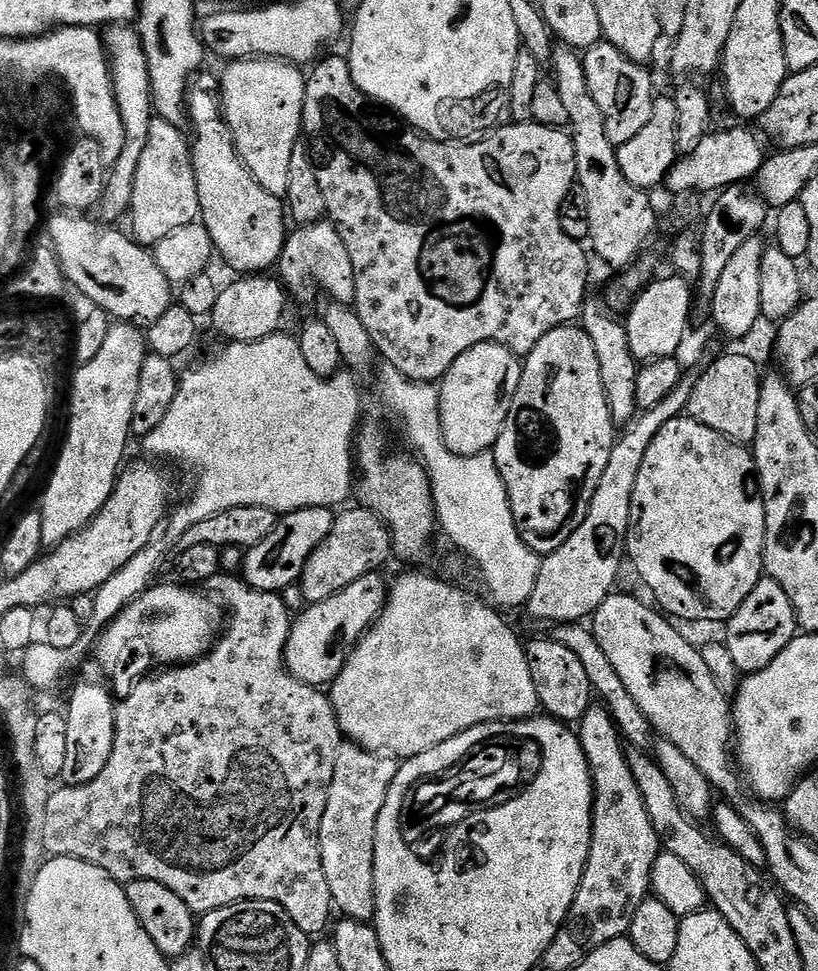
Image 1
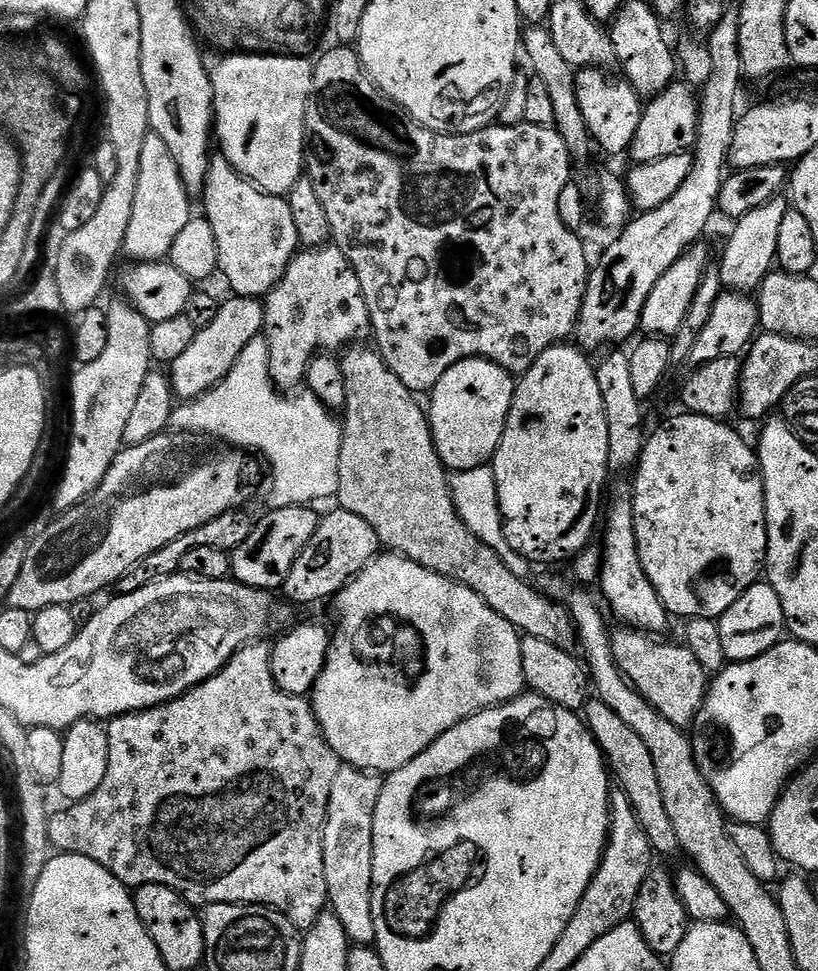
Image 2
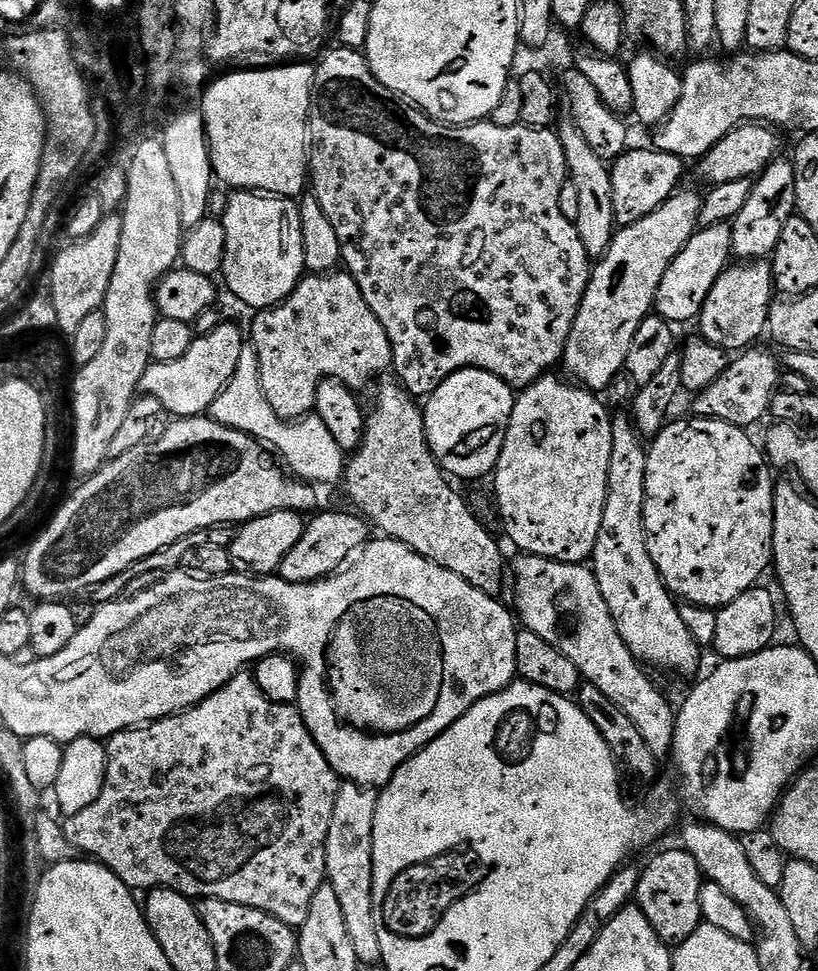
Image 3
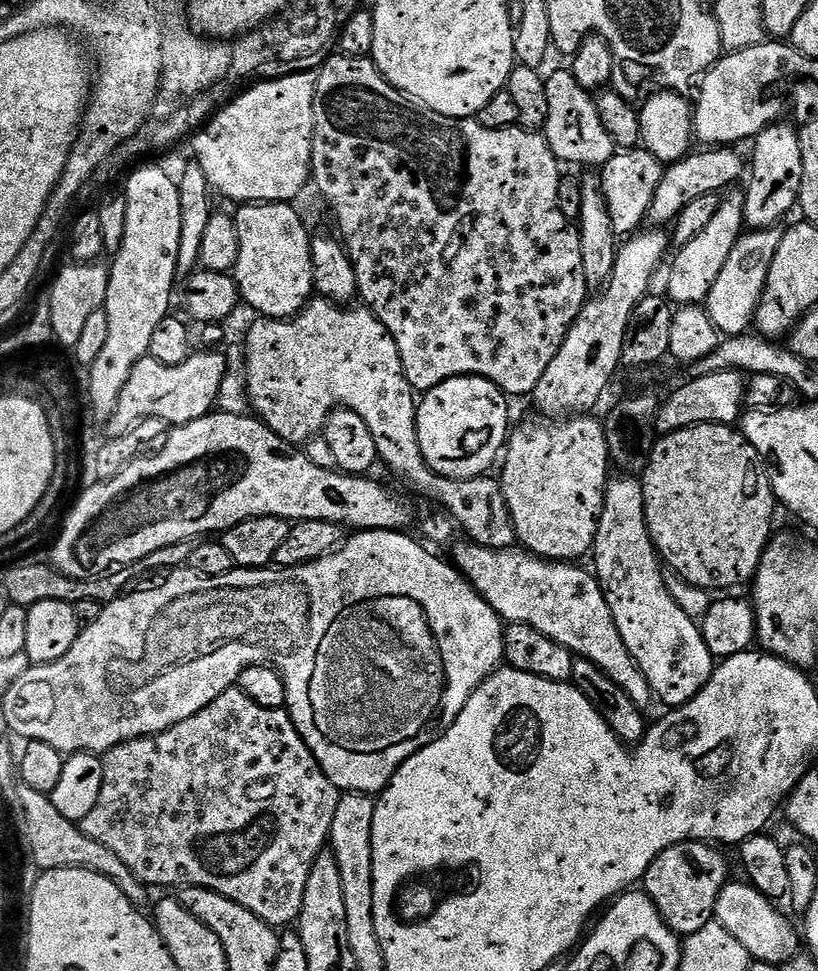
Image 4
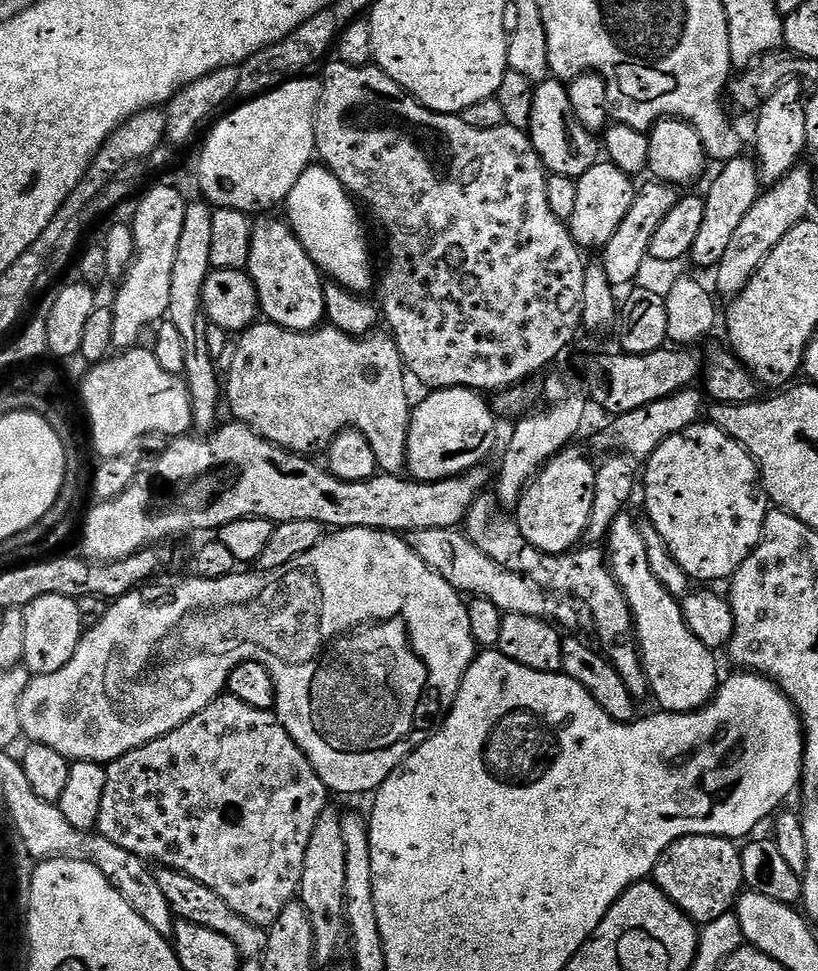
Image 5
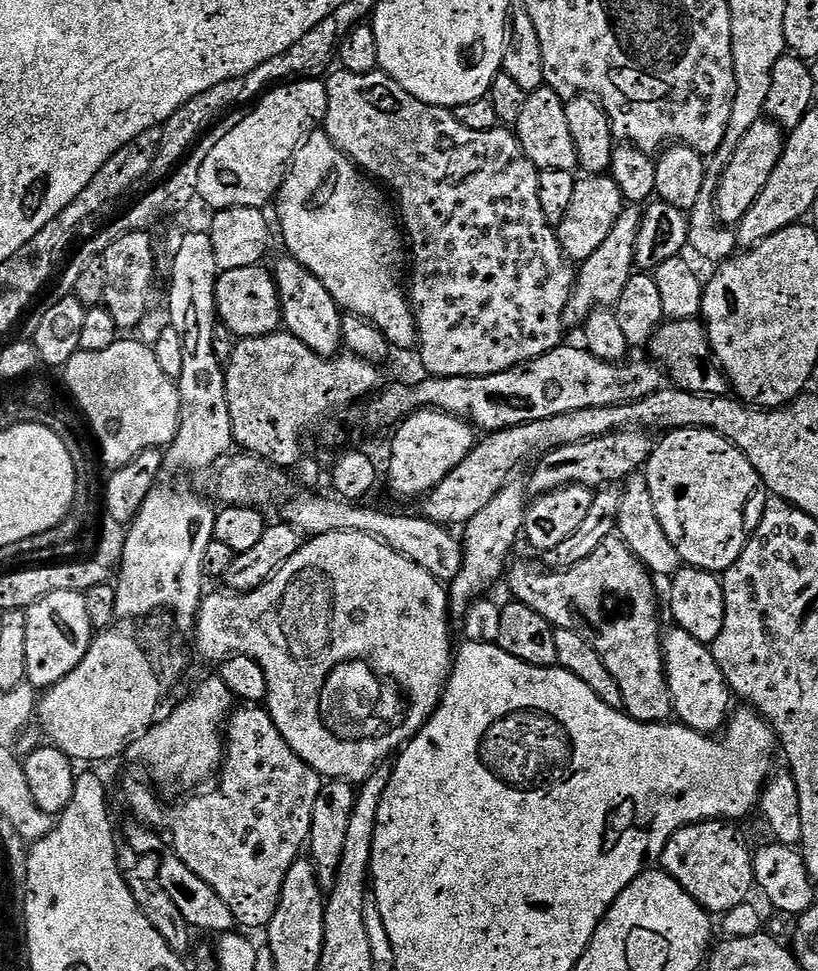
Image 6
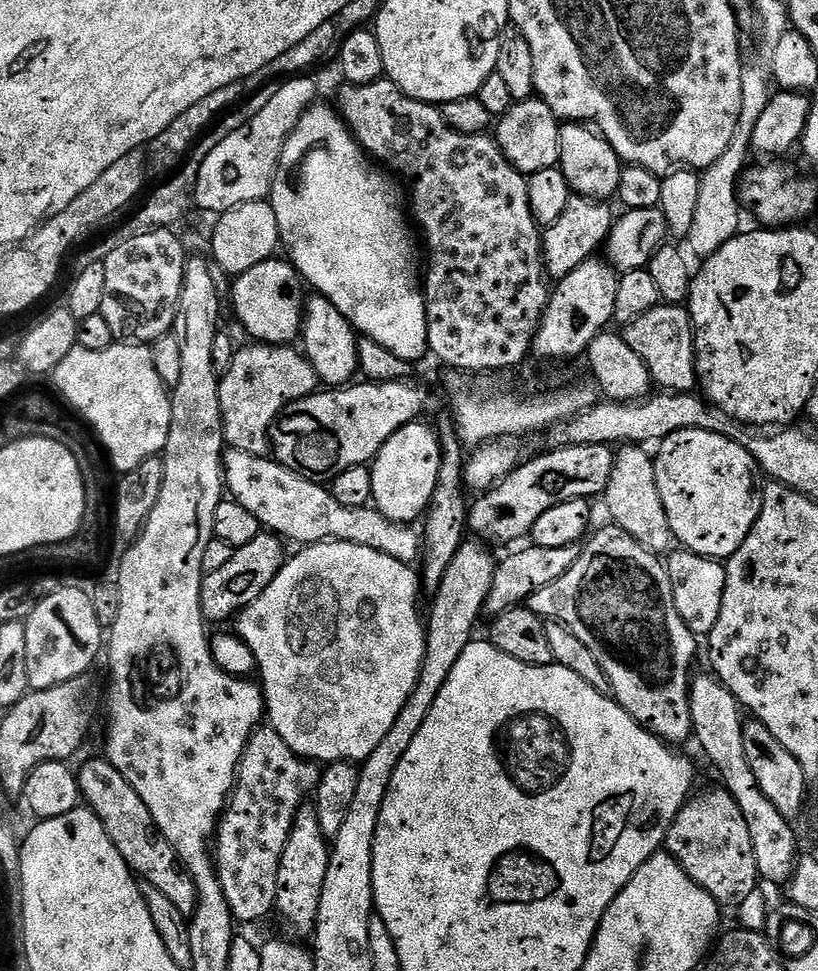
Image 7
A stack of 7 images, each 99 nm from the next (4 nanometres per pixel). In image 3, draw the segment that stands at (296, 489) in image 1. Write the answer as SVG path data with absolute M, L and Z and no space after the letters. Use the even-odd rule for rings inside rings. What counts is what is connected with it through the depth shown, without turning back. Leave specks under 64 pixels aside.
M245 346L242 350L238 370L222 390L222 394L218 394L218 398L213 402L210 415L213 420L222 422L234 430L242 430L273 449L276 447L284 455L283 463L305 482L321 486L320 484L332 484L335 480L337 483L344 475L346 453L340 449L338 442L334 442L330 430L326 430L326 422L322 422L320 416L309 414L289 422L274 414L270 402L266 402L266 394L262 394L258 354L251 346Z

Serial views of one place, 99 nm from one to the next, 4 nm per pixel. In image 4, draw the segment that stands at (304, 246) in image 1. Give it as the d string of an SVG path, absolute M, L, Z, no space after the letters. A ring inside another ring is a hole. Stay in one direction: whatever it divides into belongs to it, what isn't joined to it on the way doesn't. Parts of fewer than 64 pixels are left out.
M313 298L309 300L308 307L291 320L256 318L248 328L248 340L243 341L251 411L267 428L274 430L278 438L288 444L304 446L309 440L323 433L326 418L335 408L352 408L354 414L358 414L362 422L370 426L370 434L374 434L374 442L378 442L379 463L385 464L398 479L405 480L414 491L425 492L430 499L437 500L446 508L444 510L459 529L461 526L468 535L465 537L471 543L487 548L513 547L517 538L510 518L510 506L506 506L504 491L495 475L485 474L455 480L449 476L440 476L424 460L416 433L418 400L402 370L398 346L390 330L382 326L382 322L373 312L363 306L356 307L341 306L323 298Z

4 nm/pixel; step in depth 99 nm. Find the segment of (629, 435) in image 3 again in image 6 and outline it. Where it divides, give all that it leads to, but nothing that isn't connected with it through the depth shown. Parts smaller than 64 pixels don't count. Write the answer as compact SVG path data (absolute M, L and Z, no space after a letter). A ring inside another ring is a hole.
M672 626L662 636L664 645L664 672L668 676L668 689L672 698L675 719L696 732L716 734L727 725L734 693L712 657L709 645L698 642L686 630Z

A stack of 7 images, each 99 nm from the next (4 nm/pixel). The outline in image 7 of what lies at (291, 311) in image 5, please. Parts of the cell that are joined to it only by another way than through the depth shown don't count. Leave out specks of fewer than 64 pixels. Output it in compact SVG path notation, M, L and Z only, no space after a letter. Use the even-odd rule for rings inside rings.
M312 294L304 306L302 351L316 372L317 381L324 386L347 386L357 379L360 372L358 346L360 340L355 328L326 297Z

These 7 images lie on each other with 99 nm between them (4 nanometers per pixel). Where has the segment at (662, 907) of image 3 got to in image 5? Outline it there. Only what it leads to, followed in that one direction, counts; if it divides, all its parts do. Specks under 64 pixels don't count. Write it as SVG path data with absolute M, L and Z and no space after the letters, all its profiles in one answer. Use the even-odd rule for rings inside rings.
M687 836L658 858L651 879L697 926L728 916L745 891L741 849L721 836Z

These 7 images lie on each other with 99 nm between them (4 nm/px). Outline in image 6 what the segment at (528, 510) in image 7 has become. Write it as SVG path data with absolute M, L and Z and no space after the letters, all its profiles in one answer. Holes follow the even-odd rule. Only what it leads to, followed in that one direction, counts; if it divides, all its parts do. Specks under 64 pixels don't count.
M629 430L606 434L602 438L594 438L586 442L574 442L574 446L555 448L553 452L545 452L535 461L536 469L532 477L527 477L526 487L533 497L545 496L547 492L556 492L570 484L583 484L593 490L601 486L616 486L637 475L648 463L654 447L654 440L647 431Z

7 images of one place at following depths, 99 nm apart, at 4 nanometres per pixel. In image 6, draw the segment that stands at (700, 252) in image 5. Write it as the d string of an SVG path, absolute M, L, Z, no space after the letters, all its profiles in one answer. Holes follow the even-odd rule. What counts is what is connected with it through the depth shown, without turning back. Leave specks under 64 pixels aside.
M762 118L746 130L742 142L738 142L738 151L730 158L730 166L724 168L720 176L720 190L716 194L716 207L720 210L720 219L729 226L735 226L746 218L746 210L754 206L758 194L766 190L766 182L770 174L774 174L774 166L778 166L778 158L782 158L785 129L775 120Z

